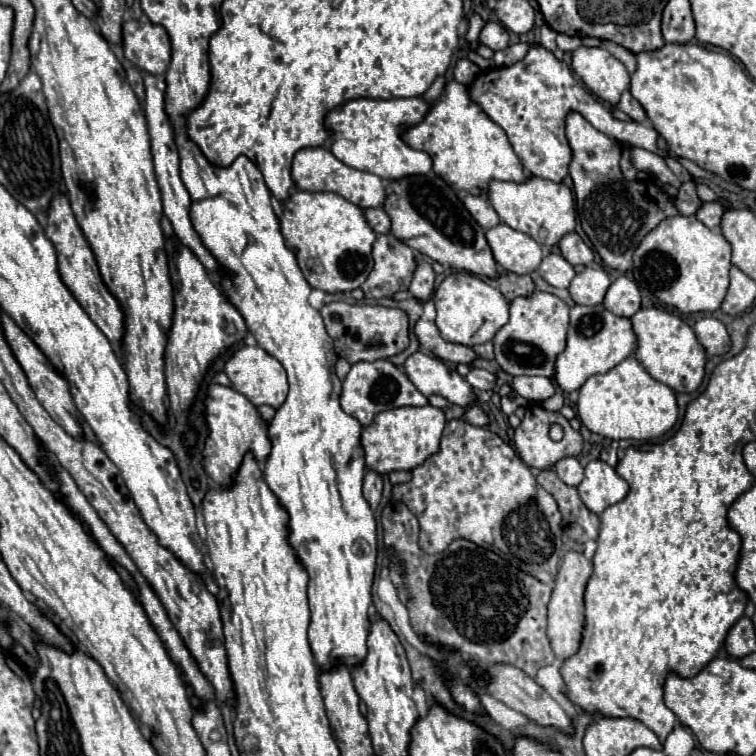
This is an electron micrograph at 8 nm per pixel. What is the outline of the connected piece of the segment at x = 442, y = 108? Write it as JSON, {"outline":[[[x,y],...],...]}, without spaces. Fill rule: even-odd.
{"outline":[[[446,83],[444,93],[436,99],[426,117],[402,131],[402,141],[412,149],[426,149],[432,157],[432,169],[452,189],[486,189],[492,179],[498,181],[526,181],[520,159],[500,125],[496,125],[482,107],[470,99],[468,87],[462,83]]]}

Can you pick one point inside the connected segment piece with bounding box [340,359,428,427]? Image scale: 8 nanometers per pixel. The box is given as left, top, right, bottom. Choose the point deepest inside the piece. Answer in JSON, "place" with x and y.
{"place":[369,388]}

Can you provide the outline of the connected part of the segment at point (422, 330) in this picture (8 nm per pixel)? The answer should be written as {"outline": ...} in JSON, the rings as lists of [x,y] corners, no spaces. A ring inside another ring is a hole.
{"outline":[[[418,319],[416,325],[414,325],[414,333],[418,337],[422,353],[434,355],[434,357],[438,357],[442,361],[456,363],[456,365],[458,363],[470,365],[476,359],[476,353],[470,347],[444,341],[440,337],[440,331],[438,331],[438,327],[436,327],[434,321],[422,321],[422,319]]]}

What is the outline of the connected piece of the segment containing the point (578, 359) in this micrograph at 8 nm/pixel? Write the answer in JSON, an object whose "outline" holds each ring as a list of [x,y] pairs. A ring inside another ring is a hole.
{"outline":[[[574,305],[570,309],[566,349],[558,353],[552,381],[558,383],[558,387],[564,393],[578,391],[586,383],[588,377],[610,371],[622,359],[630,357],[634,349],[636,349],[636,335],[632,333],[632,325],[628,319],[612,315],[608,309],[604,309],[604,305],[594,305],[594,307]]]}

